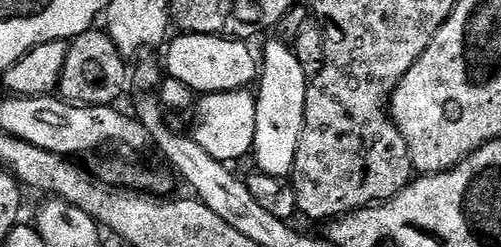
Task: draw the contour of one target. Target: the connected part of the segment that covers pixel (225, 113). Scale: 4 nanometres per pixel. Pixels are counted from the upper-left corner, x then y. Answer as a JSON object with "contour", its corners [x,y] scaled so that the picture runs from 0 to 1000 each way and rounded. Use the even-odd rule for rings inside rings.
{"contour":[[[507,368],[415,372],[395,393],[389,490],[377,547],[383,567],[417,623],[417,640],[459,668],[461,648],[485,648],[503,628],[509,595],[509,482],[513,478],[513,389]],[[397,405],[397,425],[395,421]]]}

